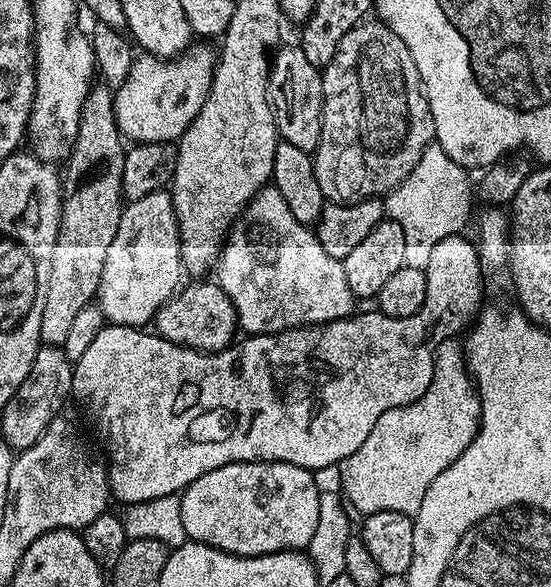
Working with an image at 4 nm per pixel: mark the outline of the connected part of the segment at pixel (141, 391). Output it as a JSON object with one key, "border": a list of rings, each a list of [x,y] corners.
{"border":[[[461,234],[447,236],[431,252],[431,260],[425,269],[427,276],[427,300],[423,300],[423,308],[415,312],[415,316],[387,316],[370,308],[366,314],[354,312],[347,318],[340,318],[335,322],[327,322],[319,326],[298,326],[291,330],[281,330],[277,334],[254,334],[234,341],[225,350],[218,350],[215,354],[206,354],[203,350],[193,350],[190,346],[176,346],[163,340],[156,332],[146,332],[135,326],[115,326],[107,324],[95,336],[95,341],[84,350],[83,356],[73,363],[73,393],[79,405],[85,409],[89,422],[95,433],[101,437],[105,450],[109,453],[107,473],[109,475],[109,493],[124,504],[134,502],[150,502],[159,496],[177,494],[190,486],[199,476],[207,472],[215,472],[215,468],[223,468],[227,464],[236,462],[286,462],[295,464],[304,470],[320,472],[328,466],[336,467],[351,452],[356,452],[363,440],[371,436],[371,428],[375,428],[379,416],[383,412],[391,412],[391,408],[403,408],[415,400],[419,400],[431,388],[431,376],[437,359],[437,349],[444,342],[464,335],[473,325],[478,314],[483,309],[485,298],[485,278],[481,265],[481,256],[476,245],[473,246]]]}

